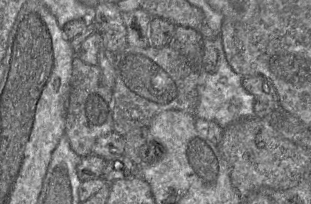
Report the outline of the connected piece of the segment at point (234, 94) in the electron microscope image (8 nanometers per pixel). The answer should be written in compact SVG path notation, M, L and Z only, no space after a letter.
M221 37L213 39L213 45L217 50L217 64L212 72L201 70L197 81L198 103L195 108L196 118L215 120L223 127L229 126L231 121L239 121L245 118L256 117L254 113L255 97L242 86L243 76L236 73L228 63Z

